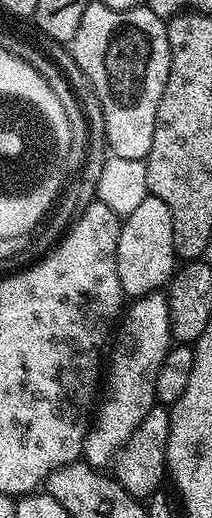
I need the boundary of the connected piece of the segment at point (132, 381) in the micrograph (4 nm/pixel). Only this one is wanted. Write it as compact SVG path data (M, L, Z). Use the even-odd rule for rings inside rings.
M159 290L131 299L121 317L120 327L112 340L114 353L111 356L109 353L108 367L104 372L104 391L101 393L100 403L86 438L82 441L82 456L85 463L92 468L109 469L119 450L128 442L128 438L132 438L135 430L156 407L156 378L172 347L170 307L166 298L167 293Z

